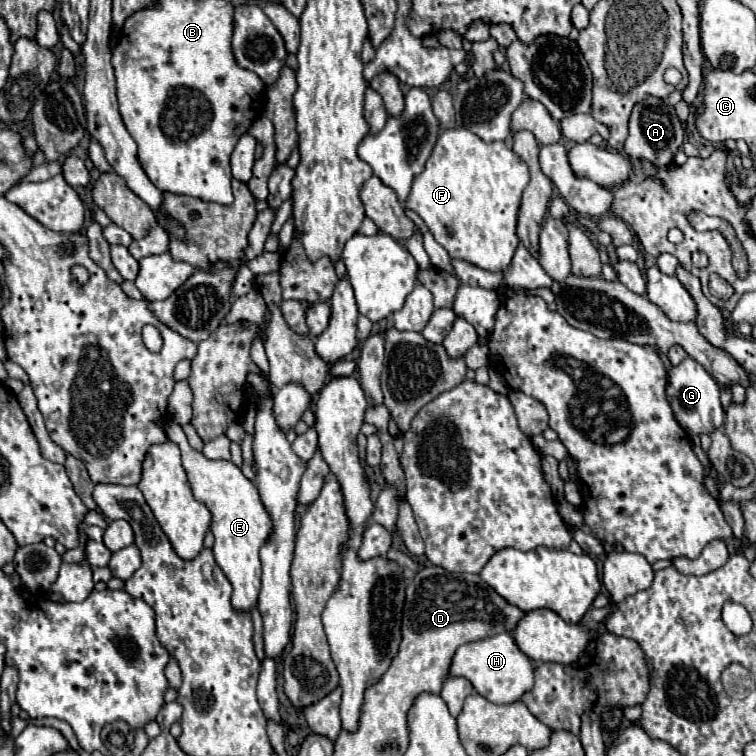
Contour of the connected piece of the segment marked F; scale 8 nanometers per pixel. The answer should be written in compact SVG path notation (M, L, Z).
M447 129L439 135L425 169L413 179L407 207L413 209L429 227L435 241L449 253L451 259L461 259L485 271L509 269L513 253L519 245L515 225L521 203L521 193L529 183L527 165L503 141L483 143L467 129Z

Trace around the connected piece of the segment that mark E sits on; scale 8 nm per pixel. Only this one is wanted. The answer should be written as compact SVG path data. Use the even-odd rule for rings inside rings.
M165 421L163 423L165 435L175 441L181 447L183 455L183 467L189 475L189 483L193 489L193 495L207 505L211 511L211 531L215 535L215 561L223 569L225 577L233 585L233 597L231 603L235 611L251 613L253 607L257 605L259 597L259 575L261 575L261 565L259 565L259 549L269 541L273 533L273 519L269 517L265 505L261 503L257 487L241 473L239 467L235 467L231 461L209 461L201 453L193 451L187 445L187 437L181 431L181 427L175 421Z

